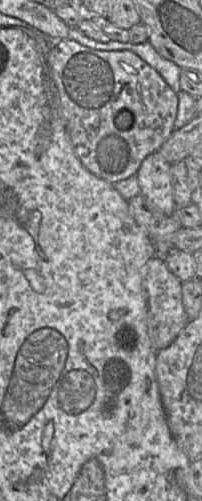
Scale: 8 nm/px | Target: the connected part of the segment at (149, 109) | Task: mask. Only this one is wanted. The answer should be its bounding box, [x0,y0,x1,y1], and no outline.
[48,40,178,183]

